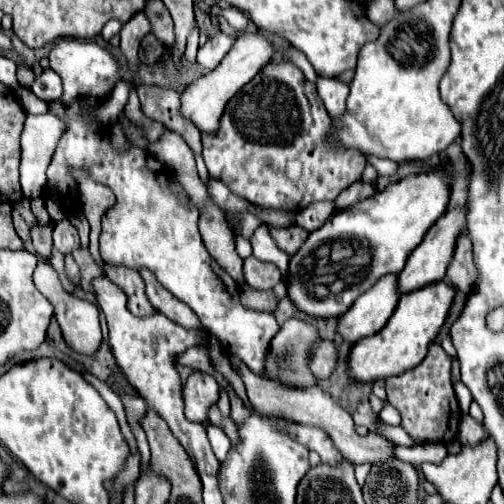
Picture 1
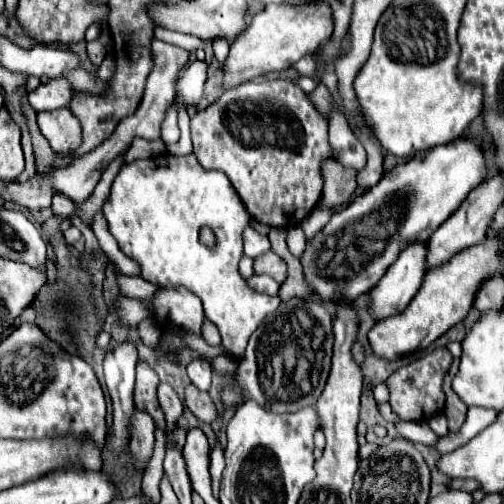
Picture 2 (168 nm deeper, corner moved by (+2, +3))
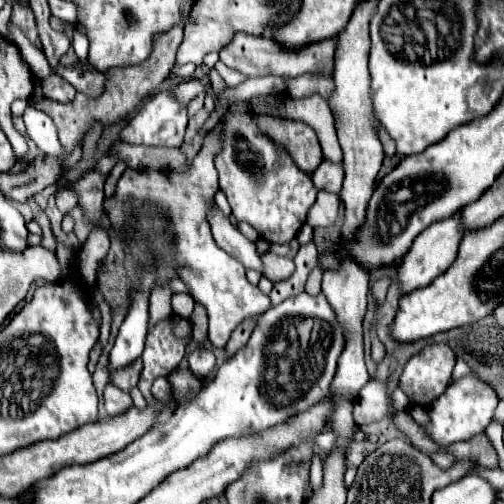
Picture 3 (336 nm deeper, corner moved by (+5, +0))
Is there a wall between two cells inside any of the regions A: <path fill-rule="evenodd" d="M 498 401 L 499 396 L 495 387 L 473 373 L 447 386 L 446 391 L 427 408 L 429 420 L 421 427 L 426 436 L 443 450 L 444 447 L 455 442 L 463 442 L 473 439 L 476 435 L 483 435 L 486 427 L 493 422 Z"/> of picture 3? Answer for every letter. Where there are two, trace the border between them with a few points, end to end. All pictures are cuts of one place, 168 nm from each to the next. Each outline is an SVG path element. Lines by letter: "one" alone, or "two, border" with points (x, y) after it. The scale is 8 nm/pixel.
A: one

